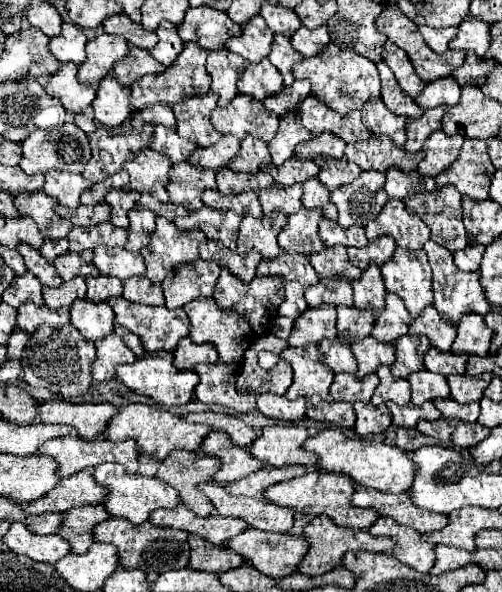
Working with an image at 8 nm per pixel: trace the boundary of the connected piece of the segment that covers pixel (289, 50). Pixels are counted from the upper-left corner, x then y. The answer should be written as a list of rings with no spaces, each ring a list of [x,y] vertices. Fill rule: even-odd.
[[[274,35],[274,43],[272,43],[272,51],[268,55],[270,63],[282,73],[284,77],[284,85],[290,87],[290,83],[294,83],[292,77],[292,67],[302,61],[304,57],[290,45],[290,39],[284,35]]]

